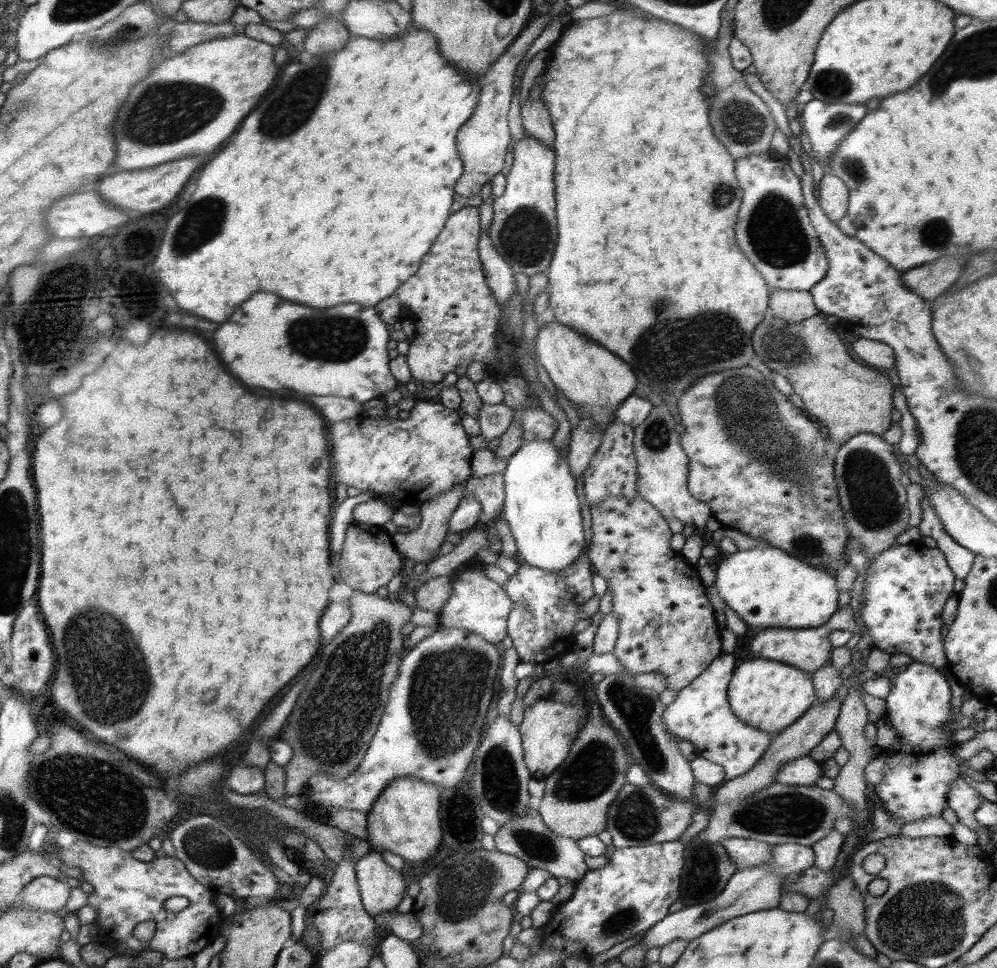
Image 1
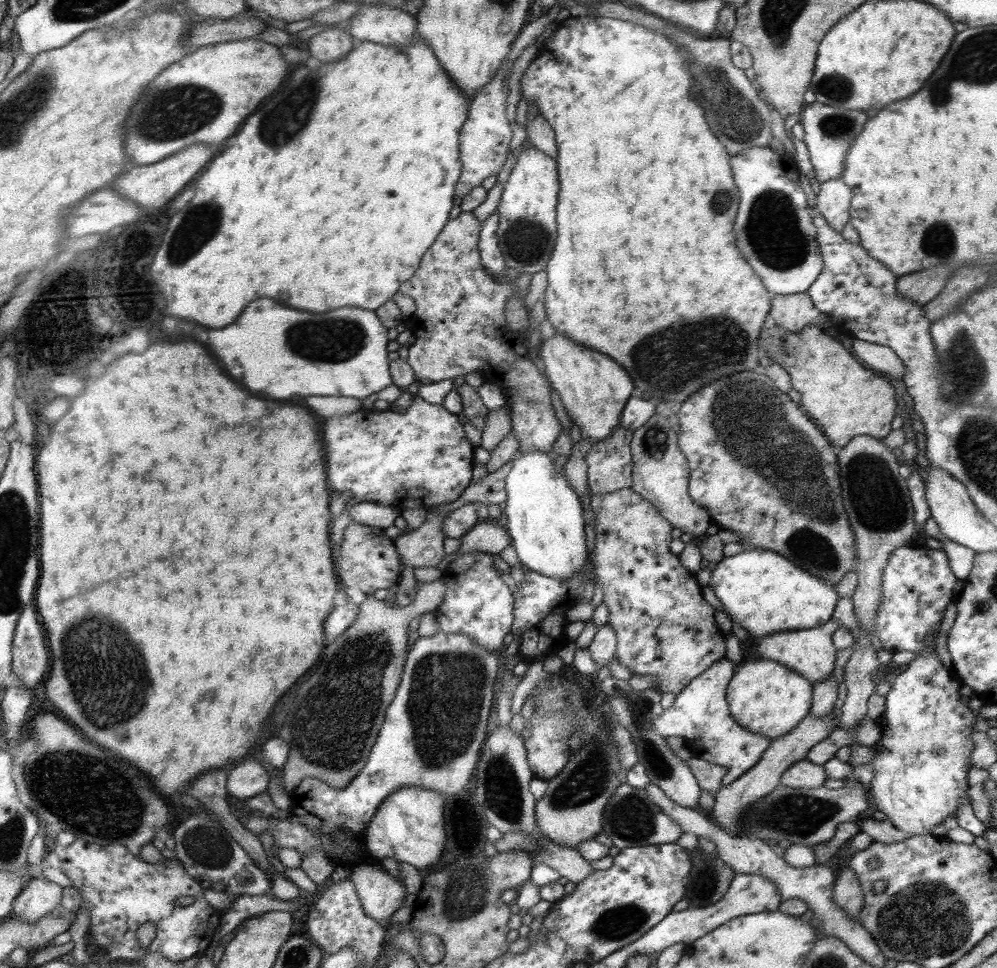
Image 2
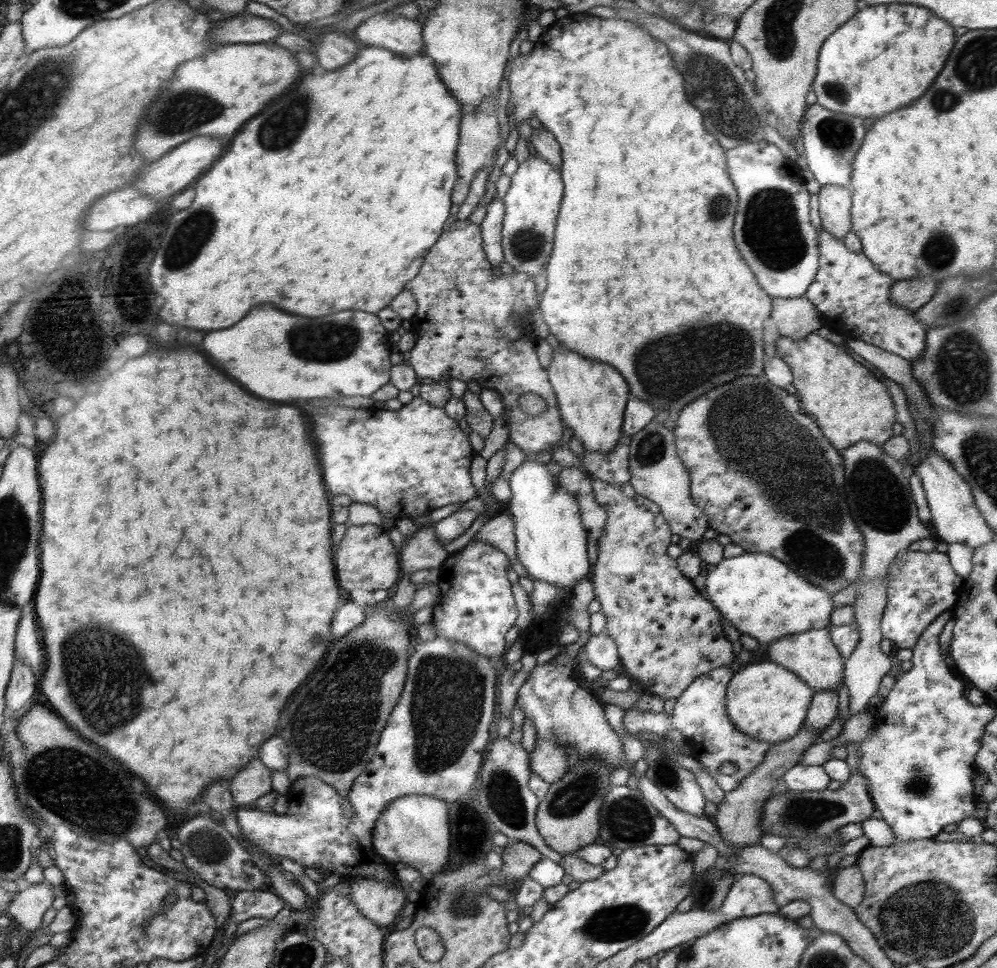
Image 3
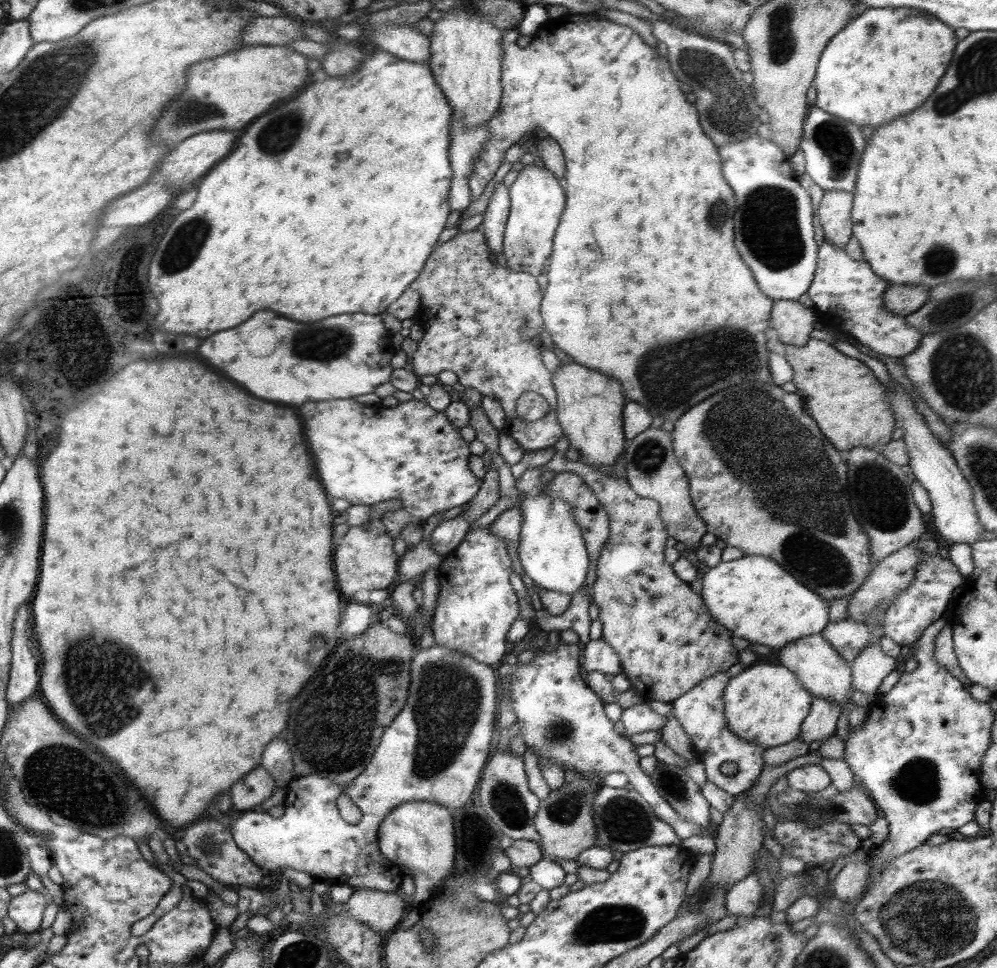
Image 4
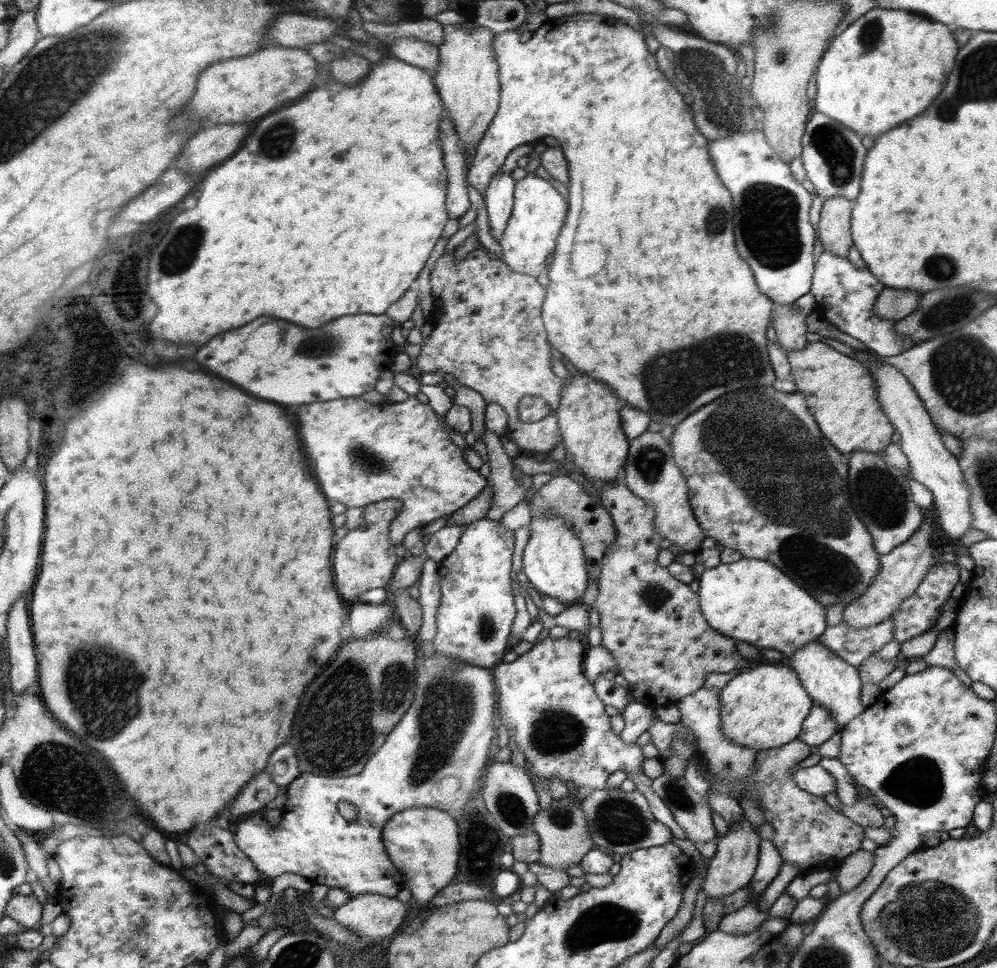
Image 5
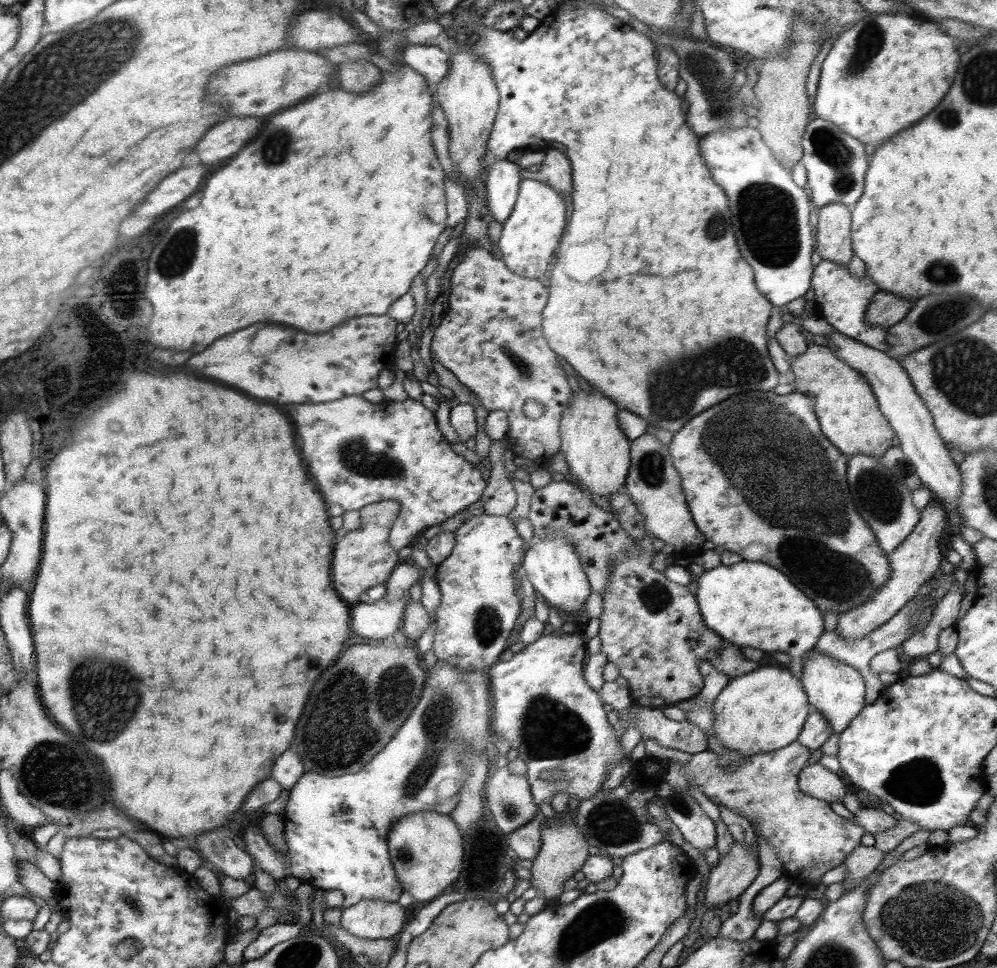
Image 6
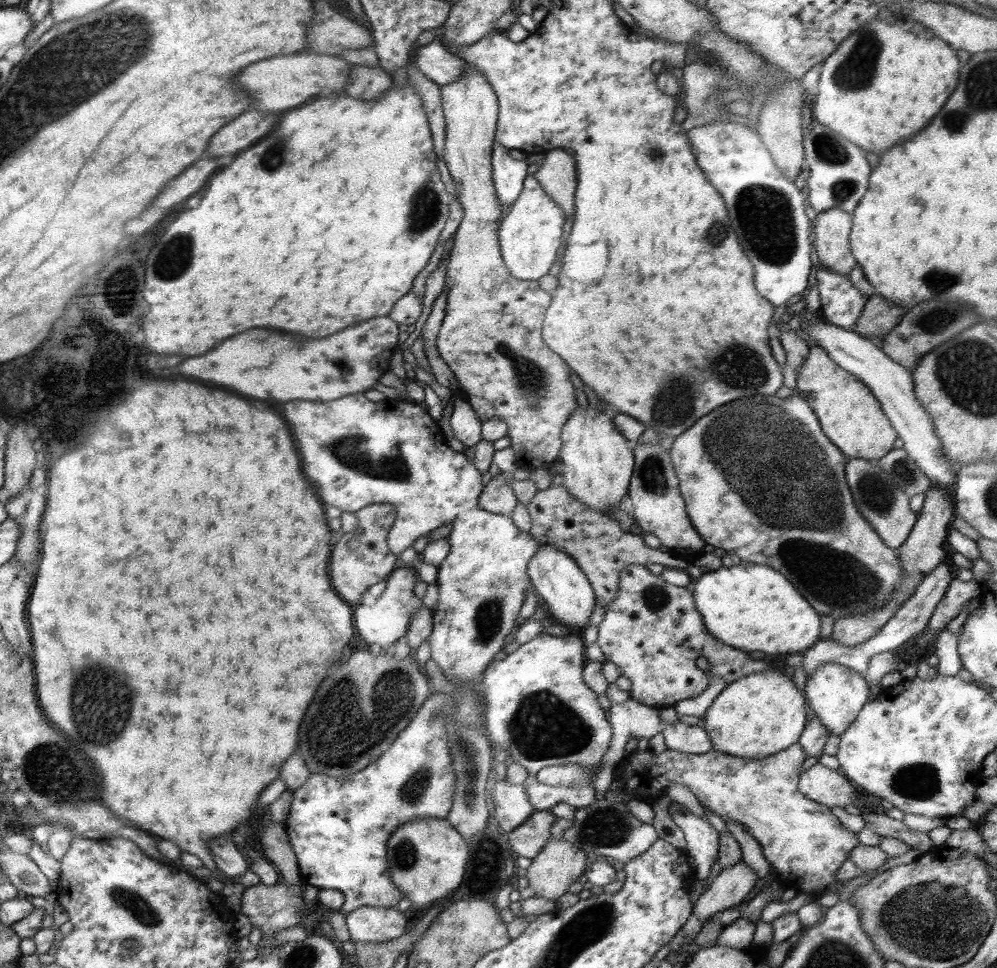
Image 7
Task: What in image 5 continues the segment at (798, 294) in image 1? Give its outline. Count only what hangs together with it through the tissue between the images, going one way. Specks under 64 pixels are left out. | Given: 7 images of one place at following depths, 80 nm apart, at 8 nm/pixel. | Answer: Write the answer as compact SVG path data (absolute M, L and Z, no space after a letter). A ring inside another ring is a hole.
M776 304L772 313L772 324L776 332L776 340L787 352L804 350L807 345L805 316L790 309L790 304Z

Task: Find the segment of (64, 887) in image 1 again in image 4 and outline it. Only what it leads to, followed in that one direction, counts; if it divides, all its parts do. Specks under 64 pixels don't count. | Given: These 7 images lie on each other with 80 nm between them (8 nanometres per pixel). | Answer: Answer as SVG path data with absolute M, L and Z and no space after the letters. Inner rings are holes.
M28 888L24 893L12 897L7 906L7 916L25 933L40 931L42 913L48 903L50 896L45 891L32 891Z

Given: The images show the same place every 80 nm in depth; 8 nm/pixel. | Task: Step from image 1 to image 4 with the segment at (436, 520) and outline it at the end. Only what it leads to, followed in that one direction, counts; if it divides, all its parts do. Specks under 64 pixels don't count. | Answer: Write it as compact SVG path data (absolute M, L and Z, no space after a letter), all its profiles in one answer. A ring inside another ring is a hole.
M420 541L420 545L407 549L406 553L400 558L398 564L398 574L396 575L396 584L408 582L415 576L420 576L426 569L438 569L443 562L444 557L432 551L432 541Z

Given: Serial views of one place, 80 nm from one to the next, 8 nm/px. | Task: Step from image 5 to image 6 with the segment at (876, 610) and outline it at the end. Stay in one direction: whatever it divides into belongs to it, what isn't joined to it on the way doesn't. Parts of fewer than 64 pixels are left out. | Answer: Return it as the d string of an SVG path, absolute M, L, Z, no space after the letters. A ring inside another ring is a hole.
M935 497L921 511L920 522L912 533L888 554L888 566L891 568L889 580L880 587L872 599L848 612L842 612L838 618L835 631L842 638L862 638L868 632L890 620L908 601L916 597L918 590L939 571L940 562L944 559L938 541L947 528L947 512Z

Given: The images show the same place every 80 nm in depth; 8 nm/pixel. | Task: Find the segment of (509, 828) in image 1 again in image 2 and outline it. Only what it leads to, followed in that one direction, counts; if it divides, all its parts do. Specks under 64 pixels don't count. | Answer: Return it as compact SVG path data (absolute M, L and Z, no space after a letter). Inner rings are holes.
M535 821L534 832L522 832L512 831L503 834L503 836L494 842L497 852L508 851L524 851L527 852L533 858L533 864L547 864L551 866L560 876L567 878L569 882L579 883L585 880L587 876L592 874L593 868L589 861L586 860L577 848L571 846L560 846L555 842L552 842L547 836L543 835L543 832L539 831L539 826Z

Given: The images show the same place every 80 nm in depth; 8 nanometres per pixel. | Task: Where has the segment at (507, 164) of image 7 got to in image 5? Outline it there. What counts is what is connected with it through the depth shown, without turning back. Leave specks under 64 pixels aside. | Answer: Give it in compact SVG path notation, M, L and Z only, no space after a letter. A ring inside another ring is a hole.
M498 169L492 182L484 192L484 200L488 212L491 236L499 242L504 234L508 219L514 205L514 189L516 182L510 173Z

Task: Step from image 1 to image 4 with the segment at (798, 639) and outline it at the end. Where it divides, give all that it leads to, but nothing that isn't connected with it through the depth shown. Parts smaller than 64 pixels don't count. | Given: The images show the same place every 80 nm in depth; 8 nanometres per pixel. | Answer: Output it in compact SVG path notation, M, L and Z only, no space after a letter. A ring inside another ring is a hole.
M812 634L804 636L792 644L787 644L784 648L774 652L774 660L780 662L779 665L791 670L803 687L811 693L813 697L833 700L842 708L851 697L853 690L852 675L850 665L840 657L835 648L821 635Z

